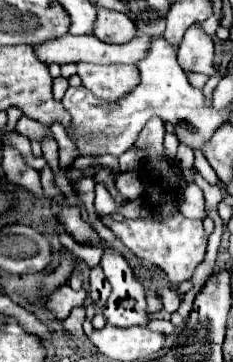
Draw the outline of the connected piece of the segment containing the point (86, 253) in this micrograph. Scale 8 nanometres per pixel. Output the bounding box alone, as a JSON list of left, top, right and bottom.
[59,232,101,268]

